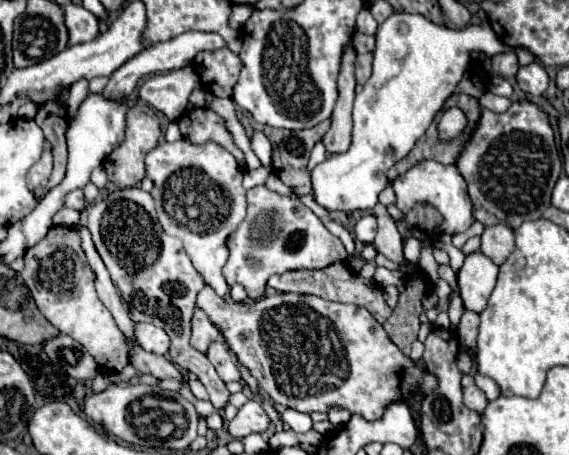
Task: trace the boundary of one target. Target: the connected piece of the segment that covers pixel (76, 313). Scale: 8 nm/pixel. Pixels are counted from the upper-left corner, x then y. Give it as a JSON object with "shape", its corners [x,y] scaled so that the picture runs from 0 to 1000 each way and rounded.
{"shape":[[[95,497],[74,532],[42,558],[42,580],[39,611],[81,703],[109,734],[120,734],[141,752],[169,787],[176,809],[186,809],[190,822],[211,818],[225,800],[228,756],[204,721],[190,677],[183,677],[169,651],[165,607],[141,541],[137,505]]]}

